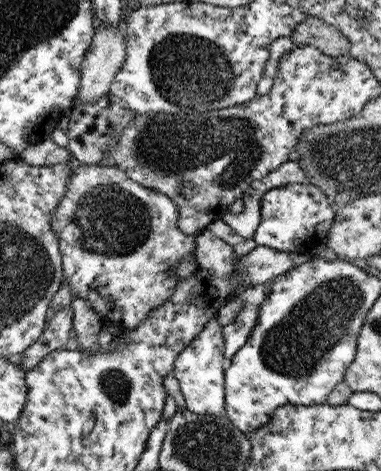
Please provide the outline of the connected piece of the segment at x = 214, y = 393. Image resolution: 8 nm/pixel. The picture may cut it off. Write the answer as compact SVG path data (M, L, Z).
M212 318L207 326L204 326L204 329L191 339L191 343L175 357L172 373L180 383L180 391L189 410L193 413L225 416L224 373L226 361L225 353L223 353L225 339L222 333L224 327L219 325L216 320Z

